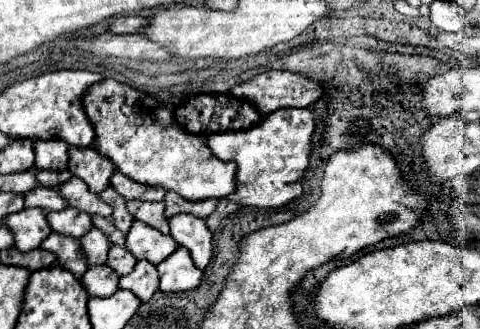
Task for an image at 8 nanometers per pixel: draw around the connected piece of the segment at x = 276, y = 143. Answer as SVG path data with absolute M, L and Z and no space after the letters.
M281 108L267 114L255 128L243 132L217 132L207 136L209 150L225 162L237 164L237 190L227 196L241 206L279 208L303 194L301 178L309 164L315 122L307 108Z

